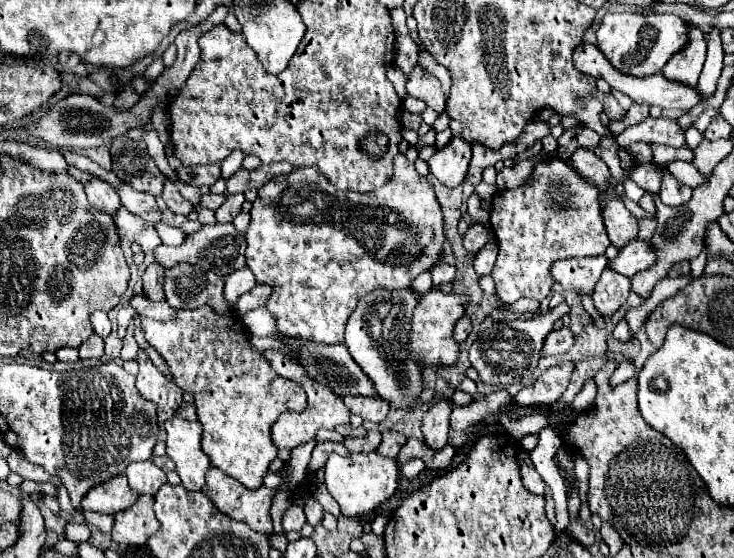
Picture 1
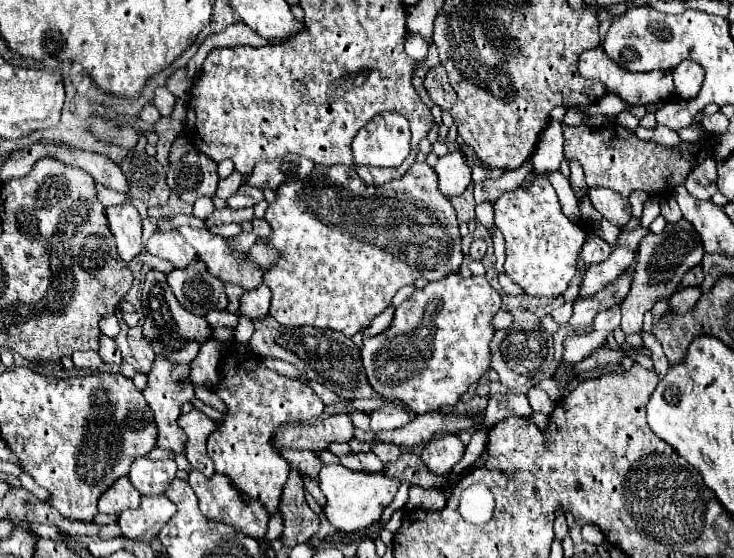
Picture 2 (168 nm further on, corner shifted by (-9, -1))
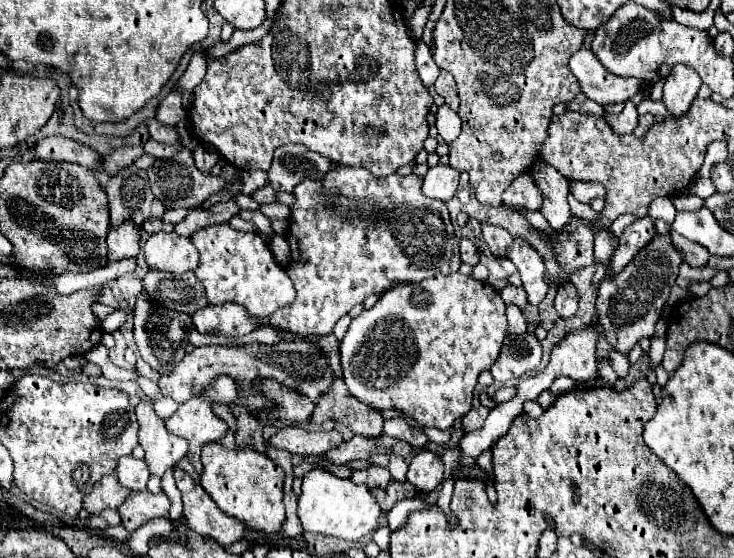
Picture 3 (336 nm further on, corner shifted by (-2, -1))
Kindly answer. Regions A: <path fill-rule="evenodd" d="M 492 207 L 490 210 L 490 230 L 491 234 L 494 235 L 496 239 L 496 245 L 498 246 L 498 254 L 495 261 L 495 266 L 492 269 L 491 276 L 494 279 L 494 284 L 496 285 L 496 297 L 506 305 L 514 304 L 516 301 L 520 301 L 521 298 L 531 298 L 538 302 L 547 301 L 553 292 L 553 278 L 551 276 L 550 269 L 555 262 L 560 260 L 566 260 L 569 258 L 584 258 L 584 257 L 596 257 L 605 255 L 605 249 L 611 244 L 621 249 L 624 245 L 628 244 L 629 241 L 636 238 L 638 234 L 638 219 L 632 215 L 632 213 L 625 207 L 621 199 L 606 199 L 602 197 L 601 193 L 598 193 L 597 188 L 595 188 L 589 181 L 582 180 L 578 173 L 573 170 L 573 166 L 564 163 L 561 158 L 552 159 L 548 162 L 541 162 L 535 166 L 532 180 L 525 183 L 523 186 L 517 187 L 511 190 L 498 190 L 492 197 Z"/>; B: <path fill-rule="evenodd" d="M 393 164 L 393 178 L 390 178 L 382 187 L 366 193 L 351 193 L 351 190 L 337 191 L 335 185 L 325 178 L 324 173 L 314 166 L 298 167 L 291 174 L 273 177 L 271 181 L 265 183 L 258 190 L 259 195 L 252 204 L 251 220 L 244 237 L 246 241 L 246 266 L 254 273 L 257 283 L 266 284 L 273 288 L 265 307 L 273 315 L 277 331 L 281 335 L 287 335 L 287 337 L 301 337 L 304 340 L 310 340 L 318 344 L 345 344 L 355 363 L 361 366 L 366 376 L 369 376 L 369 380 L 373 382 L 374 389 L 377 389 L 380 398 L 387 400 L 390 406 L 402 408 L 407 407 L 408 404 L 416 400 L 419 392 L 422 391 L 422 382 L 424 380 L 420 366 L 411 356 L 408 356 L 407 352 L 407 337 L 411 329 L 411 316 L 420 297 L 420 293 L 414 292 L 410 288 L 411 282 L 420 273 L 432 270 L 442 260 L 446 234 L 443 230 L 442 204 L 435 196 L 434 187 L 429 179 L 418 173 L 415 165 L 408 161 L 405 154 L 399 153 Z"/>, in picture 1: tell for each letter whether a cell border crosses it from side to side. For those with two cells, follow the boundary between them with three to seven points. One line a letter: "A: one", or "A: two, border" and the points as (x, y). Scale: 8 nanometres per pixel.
A: two, border (603, 197), (599, 203), (600, 217), (603, 221), (606, 235), (612, 243)
B: two, border (409, 288), (379, 288), (365, 294), (358, 301), (346, 322), (343, 331), (344, 343)

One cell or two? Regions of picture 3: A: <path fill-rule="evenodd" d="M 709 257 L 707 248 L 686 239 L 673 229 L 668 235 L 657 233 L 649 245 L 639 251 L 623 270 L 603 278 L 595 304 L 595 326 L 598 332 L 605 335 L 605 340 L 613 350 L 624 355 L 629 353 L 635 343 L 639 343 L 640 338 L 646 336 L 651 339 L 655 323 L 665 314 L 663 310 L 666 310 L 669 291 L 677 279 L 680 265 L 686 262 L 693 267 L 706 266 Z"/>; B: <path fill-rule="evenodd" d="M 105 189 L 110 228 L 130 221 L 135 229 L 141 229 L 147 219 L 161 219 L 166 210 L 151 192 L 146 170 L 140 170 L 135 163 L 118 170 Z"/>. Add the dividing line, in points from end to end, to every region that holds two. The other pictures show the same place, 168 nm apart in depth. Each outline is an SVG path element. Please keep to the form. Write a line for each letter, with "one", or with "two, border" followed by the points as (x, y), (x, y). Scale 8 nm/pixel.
A: two, border (669, 234), (671, 242), (681, 252), (683, 261)
B: one

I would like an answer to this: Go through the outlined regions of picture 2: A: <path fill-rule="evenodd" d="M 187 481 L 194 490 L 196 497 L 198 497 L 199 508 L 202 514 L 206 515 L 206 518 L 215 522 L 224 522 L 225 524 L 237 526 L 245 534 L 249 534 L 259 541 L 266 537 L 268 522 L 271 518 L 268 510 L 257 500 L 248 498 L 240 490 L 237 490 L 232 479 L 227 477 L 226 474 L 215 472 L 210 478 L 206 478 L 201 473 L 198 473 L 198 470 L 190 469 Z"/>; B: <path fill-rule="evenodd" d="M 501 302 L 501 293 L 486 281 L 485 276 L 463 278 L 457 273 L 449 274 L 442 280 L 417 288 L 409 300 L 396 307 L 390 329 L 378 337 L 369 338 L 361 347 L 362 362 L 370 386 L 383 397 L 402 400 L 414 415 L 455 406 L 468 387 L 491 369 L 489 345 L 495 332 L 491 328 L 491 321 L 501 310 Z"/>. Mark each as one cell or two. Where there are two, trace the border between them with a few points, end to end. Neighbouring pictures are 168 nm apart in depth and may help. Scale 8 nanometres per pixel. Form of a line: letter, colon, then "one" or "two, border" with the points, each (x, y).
A: one
B: one

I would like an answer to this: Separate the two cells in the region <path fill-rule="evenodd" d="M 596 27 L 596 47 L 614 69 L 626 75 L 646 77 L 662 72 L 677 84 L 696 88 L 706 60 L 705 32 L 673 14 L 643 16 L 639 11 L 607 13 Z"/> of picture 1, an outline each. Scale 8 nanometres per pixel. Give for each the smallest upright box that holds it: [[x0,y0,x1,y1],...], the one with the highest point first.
[[596,11,689,77],[662,24,707,88]]

